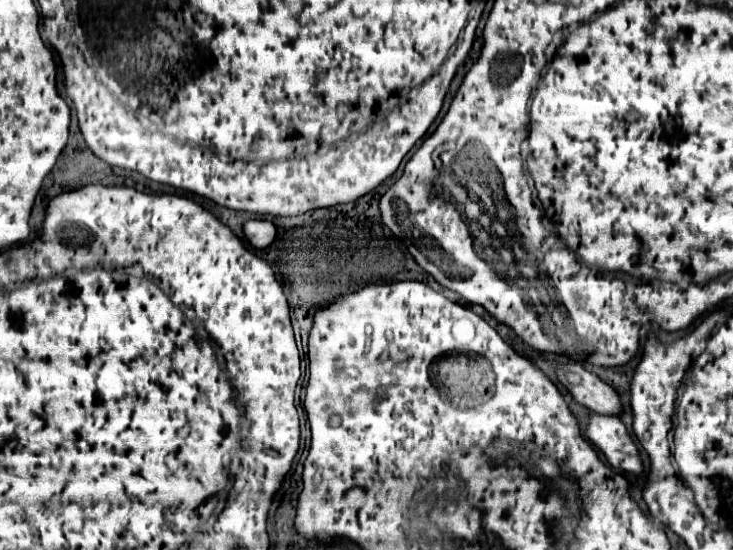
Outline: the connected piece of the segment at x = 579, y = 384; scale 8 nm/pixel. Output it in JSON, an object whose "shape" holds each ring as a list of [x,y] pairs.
{"shape":[[[580,363],[558,365],[556,369],[562,385],[570,389],[574,399],[598,415],[620,415],[622,403],[620,395],[594,373],[586,371]]]}

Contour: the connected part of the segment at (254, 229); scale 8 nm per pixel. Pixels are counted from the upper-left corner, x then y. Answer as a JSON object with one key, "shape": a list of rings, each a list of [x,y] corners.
{"shape":[[[254,219],[254,221],[248,221],[244,225],[244,233],[246,233],[248,241],[252,243],[252,247],[266,249],[276,237],[276,227],[274,227],[272,221],[258,221],[258,219]]]}

